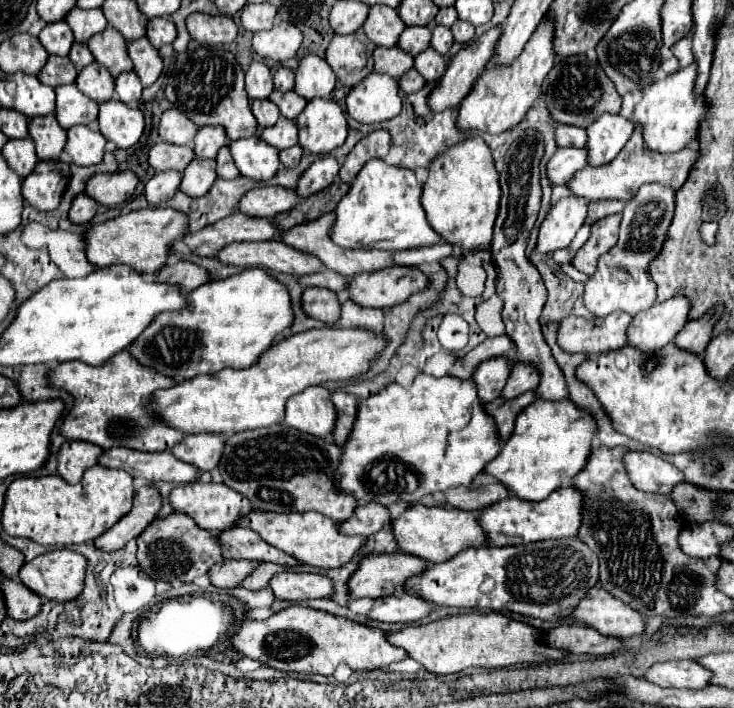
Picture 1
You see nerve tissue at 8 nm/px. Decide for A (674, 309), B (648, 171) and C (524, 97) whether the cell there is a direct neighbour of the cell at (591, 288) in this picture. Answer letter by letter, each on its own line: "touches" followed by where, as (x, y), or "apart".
A: touches (644, 310)
B: touches (651, 182)
C: apart

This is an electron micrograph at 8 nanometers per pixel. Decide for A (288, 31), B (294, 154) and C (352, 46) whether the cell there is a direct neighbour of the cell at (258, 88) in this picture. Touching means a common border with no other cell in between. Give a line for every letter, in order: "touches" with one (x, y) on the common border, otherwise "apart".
A: touches (265, 60)
B: apart
C: apart

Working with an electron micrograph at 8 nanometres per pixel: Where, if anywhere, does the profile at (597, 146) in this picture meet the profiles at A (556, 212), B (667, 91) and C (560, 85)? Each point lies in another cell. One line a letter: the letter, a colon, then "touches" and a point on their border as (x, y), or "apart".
A: apart
B: touches (633, 123)
C: touches (599, 116)

